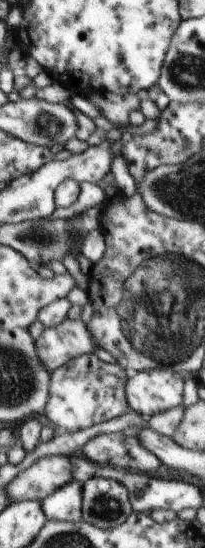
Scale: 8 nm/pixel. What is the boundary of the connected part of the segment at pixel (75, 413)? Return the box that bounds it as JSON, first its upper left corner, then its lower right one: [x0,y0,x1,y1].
[45,354,132,433]

